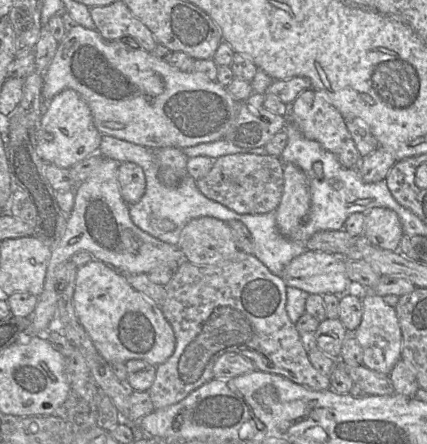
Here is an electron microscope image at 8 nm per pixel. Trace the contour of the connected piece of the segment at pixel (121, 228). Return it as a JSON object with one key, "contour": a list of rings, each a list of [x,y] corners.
{"contour":[[[105,158],[91,175],[79,183],[75,192],[74,206],[67,216],[66,230],[52,251],[45,274],[44,287],[38,296],[35,310],[29,318],[30,325],[20,333],[16,343],[28,343],[34,336],[45,337],[56,324],[57,295],[56,283],[59,269],[78,251],[88,251],[97,259],[123,274],[148,274],[157,266],[177,261],[181,262],[183,253],[176,245],[170,245],[156,239],[138,228],[129,215],[129,205],[123,200],[118,182],[119,162]]]}

